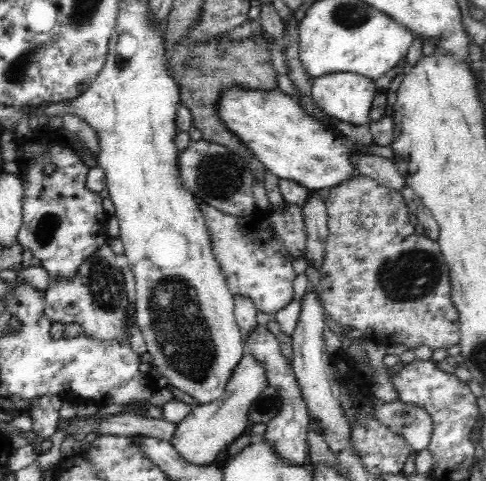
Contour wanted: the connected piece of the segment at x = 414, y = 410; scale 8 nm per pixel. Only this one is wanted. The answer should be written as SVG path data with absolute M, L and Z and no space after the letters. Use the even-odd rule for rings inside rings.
M399 401L376 404L374 417L390 431L404 438L416 452L427 449L430 444L432 418L419 406Z

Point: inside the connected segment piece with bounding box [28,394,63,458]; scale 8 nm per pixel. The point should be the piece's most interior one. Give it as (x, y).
(44, 411)

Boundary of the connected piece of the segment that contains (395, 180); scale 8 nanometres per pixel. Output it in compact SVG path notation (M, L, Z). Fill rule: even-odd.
M378 155L356 156L354 163L356 163L358 175L372 178L381 186L402 192L402 188L407 185L392 158L384 158Z

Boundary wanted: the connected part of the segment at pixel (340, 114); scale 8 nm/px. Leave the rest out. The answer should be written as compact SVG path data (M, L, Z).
M349 71L319 75L318 78L313 78L312 82L312 98L317 106L330 117L354 126L371 122L369 112L377 90L373 79L366 78L362 74L352 74Z

